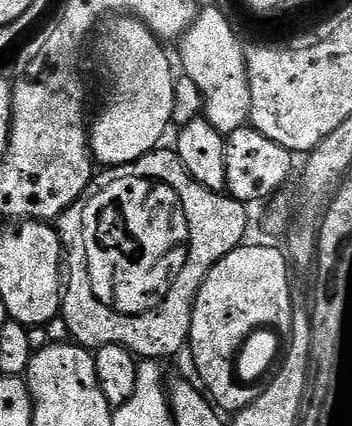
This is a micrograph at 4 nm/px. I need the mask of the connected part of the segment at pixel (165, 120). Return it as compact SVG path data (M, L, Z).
M117 16L112 19L113 22L109 26L109 31L105 34L105 54L109 57L109 70L113 73L113 95L109 98L109 103L105 106L105 111L98 116L97 119L92 119L91 129L89 131L89 149L93 151L93 157L98 163L101 162L102 167L113 168L109 166L121 166L117 168L128 167L130 162L139 161L145 154L153 154L157 150L156 146L160 144L161 137L164 136L168 130L171 130L173 126L173 113L175 112L175 73L173 74L173 66L169 63L169 54L164 50L162 39L158 38L156 34L153 34L148 30L143 23L137 18L132 16Z

